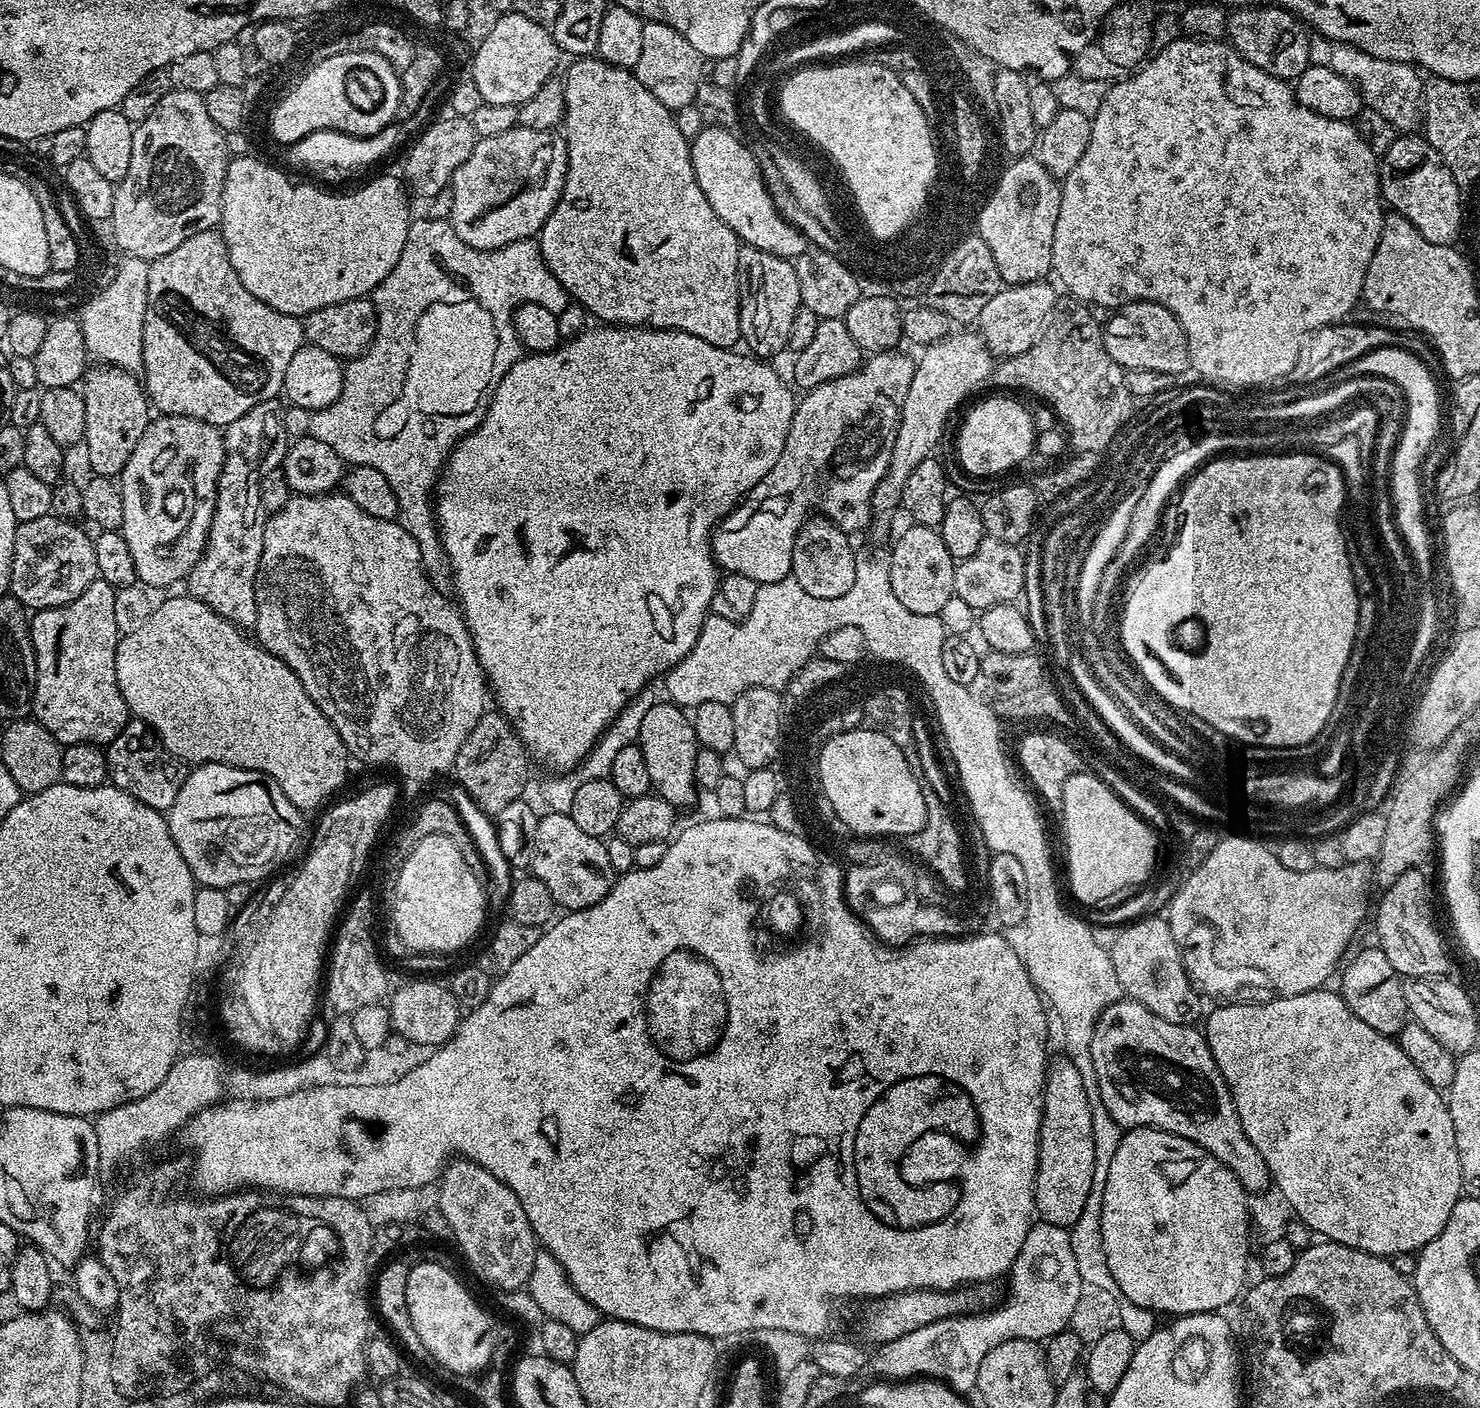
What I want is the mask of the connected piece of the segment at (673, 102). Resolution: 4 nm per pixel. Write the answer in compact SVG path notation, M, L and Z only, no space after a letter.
M645 21L642 30L642 53L634 69L639 81L668 109L675 112L693 103L697 88L702 83L703 57L673 27L665 23Z

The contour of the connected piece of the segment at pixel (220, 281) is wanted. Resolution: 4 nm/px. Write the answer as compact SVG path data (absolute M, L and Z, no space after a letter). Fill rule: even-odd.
M219 230L211 232L199 232L194 238L186 238L182 246L170 250L170 254L162 254L162 258L151 261L150 286L148 287L148 309L146 310L146 322L142 334L142 383L145 392L148 393L148 403L159 415L162 416L185 416L186 418L198 418L198 422L213 424L216 428L223 429L234 418L242 418L250 406L258 406L267 400L275 400L281 395L286 378L286 370L290 366L290 358L298 354L298 350L306 343L304 339L304 325L295 316L287 316L270 306L266 302L258 302L246 286L242 286L238 274L234 274L234 266L230 266L230 254L226 250L226 242Z

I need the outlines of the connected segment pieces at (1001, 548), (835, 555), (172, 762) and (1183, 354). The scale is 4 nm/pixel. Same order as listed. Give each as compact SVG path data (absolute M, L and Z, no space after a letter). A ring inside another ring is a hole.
M985 535L977 552L957 563L954 570L954 595L963 598L979 614L990 610L990 606L1019 601L1024 595L1025 578L1023 551L1015 544Z
M823 514L809 516L807 522L801 526L796 535L791 579L796 580L798 586L802 586L802 590L806 594L811 594L813 598L842 598L842 594L846 594L846 590L850 590L856 577L856 560L854 555L852 556L852 544L848 540L851 540L849 533L842 531L836 525L835 520L830 520Z
M135 718L129 719L127 726L107 744L106 755L108 780L118 790L126 790L126 794L138 798L138 802L161 814L167 813L174 805L186 772L181 761L164 749L164 743L147 724Z
M1135 300L1124 304L1103 321L1102 331L1106 354L1110 354L1110 358L1114 358L1114 362L1118 362L1125 370L1154 370L1162 374L1170 374L1173 378L1179 377L1179 372L1187 369L1189 371L1190 361L1186 334L1178 322L1178 318L1174 318L1174 314L1170 314L1170 310L1166 310L1166 306L1158 306L1149 300Z

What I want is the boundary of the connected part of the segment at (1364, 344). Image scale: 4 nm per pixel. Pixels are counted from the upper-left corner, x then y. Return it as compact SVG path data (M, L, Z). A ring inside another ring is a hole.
M1326 324L1323 328L1316 329L1316 340L1304 348L1304 356L1300 356L1300 364L1296 364L1296 372L1292 372L1291 384L1309 384L1318 382L1318 378L1326 378L1335 368L1341 368L1347 364L1353 364L1358 358L1370 354L1374 350L1393 348L1394 350L1406 350L1414 354L1414 358L1432 364L1432 360L1439 360L1440 355L1428 337L1420 332L1413 332L1404 326L1388 326L1383 328L1380 324Z

